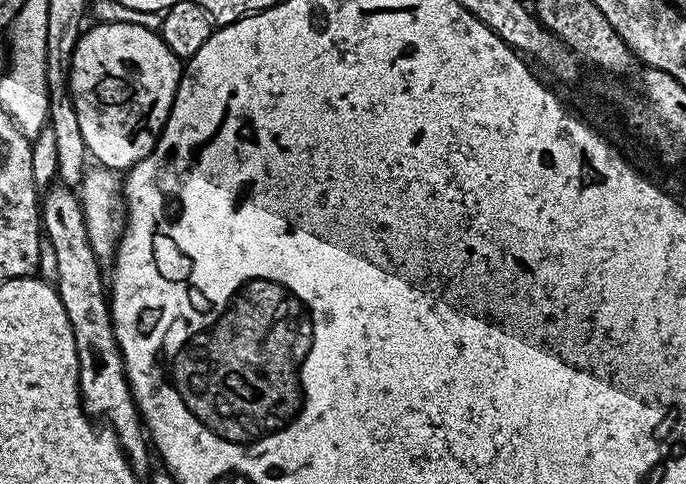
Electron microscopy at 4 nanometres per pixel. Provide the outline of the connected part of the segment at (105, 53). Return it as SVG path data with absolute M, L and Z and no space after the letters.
M96 22L93 25L89 32L87 29L81 35L72 54L68 89L72 91L78 126L82 126L82 138L86 142L91 159L106 168L127 170L152 153L152 148L168 121L176 97L176 88L180 85L182 64L153 29L133 24Z

